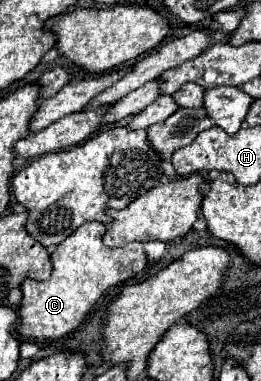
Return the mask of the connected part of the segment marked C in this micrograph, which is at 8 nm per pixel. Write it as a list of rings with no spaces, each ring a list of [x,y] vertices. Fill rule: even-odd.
[[[85,222],[69,238],[65,238],[51,254],[53,274],[45,282],[25,280],[21,284],[23,300],[17,308],[19,326],[17,332],[25,338],[61,338],[77,328],[93,304],[113,286],[129,280],[141,272],[147,264],[147,256],[141,242],[129,242],[119,248],[107,248],[103,244],[105,226],[101,222]]]

